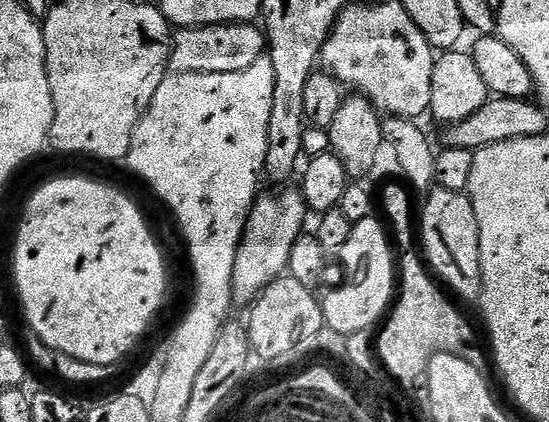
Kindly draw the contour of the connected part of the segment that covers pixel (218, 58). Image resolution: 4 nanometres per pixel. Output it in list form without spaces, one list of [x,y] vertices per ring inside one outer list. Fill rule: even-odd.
[[[257,23],[209,24],[203,28],[183,28],[172,36],[170,68],[174,72],[192,74],[236,74],[236,70],[248,70],[267,55],[266,33]]]

